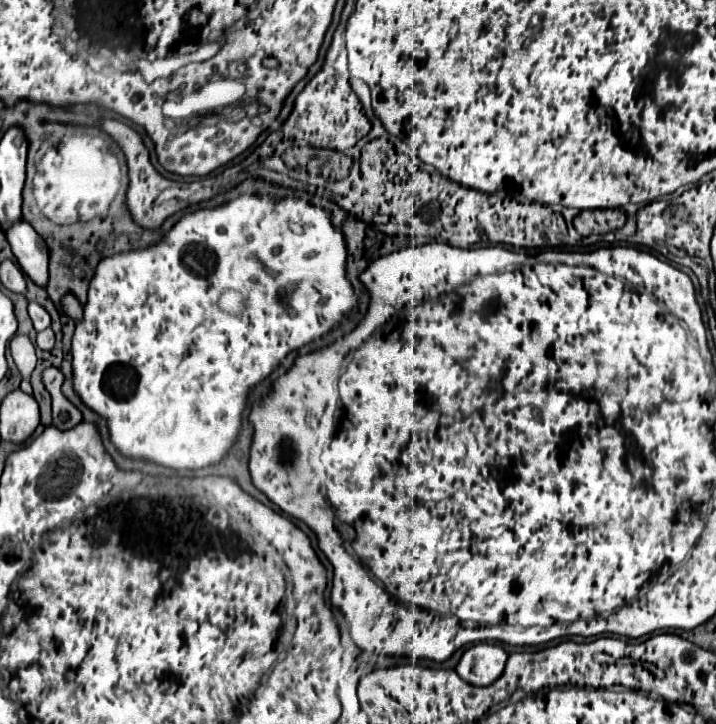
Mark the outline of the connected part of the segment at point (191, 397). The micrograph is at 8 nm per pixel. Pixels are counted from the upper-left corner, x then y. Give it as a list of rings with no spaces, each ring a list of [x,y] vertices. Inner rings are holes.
[[[241,196],[225,206],[187,214],[167,232],[163,242],[149,248],[115,254],[99,262],[89,286],[89,300],[83,308],[83,322],[77,322],[75,336],[72,338],[72,368],[75,374],[73,386],[89,408],[107,416],[111,440],[121,454],[131,458],[145,458],[149,462],[173,470],[197,470],[197,460],[199,460],[199,468],[215,464],[235,444],[241,424],[241,412],[245,410],[245,400],[249,390],[261,380],[265,380],[277,368],[281,358],[285,358],[291,350],[297,350],[299,346],[323,336],[333,326],[341,324],[343,318],[355,308],[357,294],[345,278],[345,260],[347,260],[347,248],[343,234],[339,232],[337,226],[331,224],[327,212],[297,198],[273,200],[271,196]],[[225,290],[235,290],[241,296],[245,296],[247,304],[243,312],[219,308],[217,302]]]

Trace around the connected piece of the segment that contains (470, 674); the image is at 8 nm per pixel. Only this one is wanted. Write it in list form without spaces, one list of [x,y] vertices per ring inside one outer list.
[[[481,642],[471,646],[461,656],[455,670],[465,682],[473,686],[487,686],[503,674],[505,662],[507,662],[507,652],[501,646]]]

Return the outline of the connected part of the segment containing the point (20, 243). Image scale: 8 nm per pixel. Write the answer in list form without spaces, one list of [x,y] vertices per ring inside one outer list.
[[[19,222],[11,230],[7,230],[7,240],[23,274],[33,284],[45,288],[49,280],[49,254],[43,238],[27,222]]]

